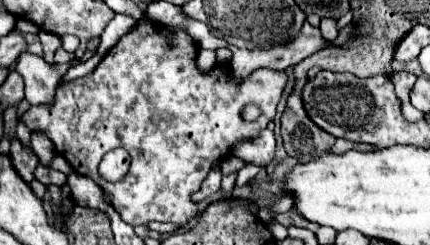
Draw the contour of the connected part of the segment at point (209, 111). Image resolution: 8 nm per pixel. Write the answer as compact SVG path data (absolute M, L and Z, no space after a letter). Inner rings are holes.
M138 22L136 28L122 36L118 44L102 58L92 74L72 82L62 82L56 88L50 112L42 112L42 106L30 106L30 110L22 116L22 122L30 130L46 132L46 136L54 142L56 152L68 160L74 172L92 178L110 196L112 206L130 226L156 220L172 222L184 228L198 212L200 204L192 200L192 194L200 190L200 184L208 176L210 168L224 160L236 144L254 140L260 130L264 130L266 124L274 118L276 104L286 84L286 74L260 68L240 84L234 84L230 78L228 64L216 64L216 68L212 68L208 74L202 74L196 68L198 48L194 40L182 30L166 32L170 38L166 40L164 32L166 30L152 22ZM246 104L260 106L262 114L258 120L248 122L242 118L242 108ZM114 148L124 148L132 156L132 162L126 176L112 184L98 176L98 162L108 150Z

